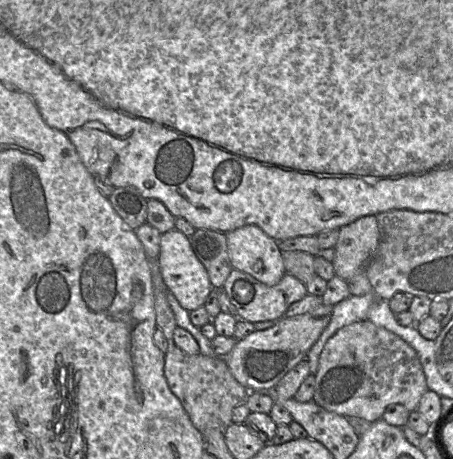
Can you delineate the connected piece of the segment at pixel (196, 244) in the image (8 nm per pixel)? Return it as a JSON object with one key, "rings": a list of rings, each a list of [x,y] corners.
{"rings":[[[196,229],[189,238],[191,247],[204,265],[214,289],[220,289],[233,269],[228,253],[226,233]]]}

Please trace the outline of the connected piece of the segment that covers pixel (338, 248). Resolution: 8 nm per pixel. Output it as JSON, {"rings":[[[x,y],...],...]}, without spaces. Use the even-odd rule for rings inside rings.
{"rings":[[[376,215],[361,217],[339,228],[339,236],[333,251],[321,255],[332,262],[335,273],[350,281],[364,269],[380,243],[380,229]]]}

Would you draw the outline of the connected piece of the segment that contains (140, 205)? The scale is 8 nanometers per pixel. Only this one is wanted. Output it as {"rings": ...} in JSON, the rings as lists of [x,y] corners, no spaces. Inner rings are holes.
{"rings":[[[118,187],[108,197],[113,209],[133,230],[146,223],[147,199],[134,187]]]}

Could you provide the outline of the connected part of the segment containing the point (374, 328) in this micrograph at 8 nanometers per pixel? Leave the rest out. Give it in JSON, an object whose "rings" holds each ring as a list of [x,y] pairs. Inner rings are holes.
{"rings":[[[364,320],[342,327],[326,342],[319,357],[312,401],[327,411],[345,417],[360,417],[373,423],[381,419],[391,404],[402,404],[410,412],[417,410],[422,395],[428,390],[423,367],[414,348],[384,327]]]}

